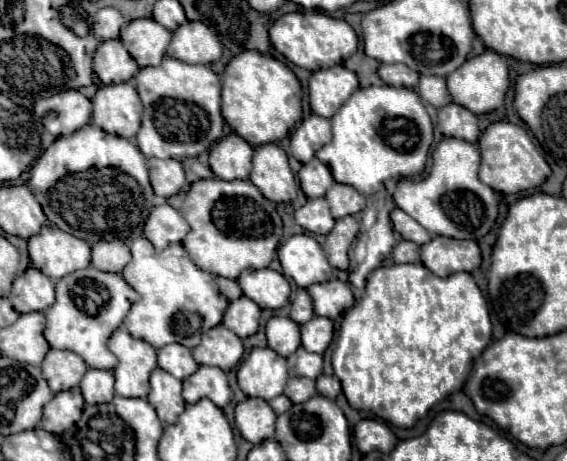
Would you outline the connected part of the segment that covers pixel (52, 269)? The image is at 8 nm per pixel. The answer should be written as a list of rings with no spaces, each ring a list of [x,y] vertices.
[[[44,225],[40,233],[30,237],[28,253],[32,265],[54,281],[90,267],[90,245],[70,233],[62,233],[56,225]]]

